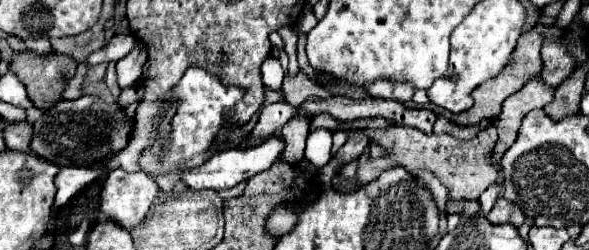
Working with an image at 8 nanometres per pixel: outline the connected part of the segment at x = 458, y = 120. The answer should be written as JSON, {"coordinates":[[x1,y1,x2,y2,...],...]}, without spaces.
{"coordinates":[[534,26,530,32,526,32,526,34,522,34,518,40,520,40,520,44,516,46,516,50,514,50,514,54,512,54,512,58,508,60,508,64,506,64,506,68,498,74,498,76,494,76,494,78,490,78,490,80,486,80,484,84,480,84,474,92,472,92,472,96,474,96,474,106,470,108,470,110,466,110,466,112,462,112,462,114,452,114,452,112,448,112,446,108,440,108,440,106,436,106,436,104,428,104,428,108,434,112,434,114,440,114,440,116,444,116,444,118,448,118,450,122,454,122,454,124,460,124,460,126,474,126,474,124,480,124,482,120,488,120,488,122,494,122,498,116,500,116,500,110,502,110,502,102,508,98,508,96,512,96,514,92,518,92,526,82,528,82,528,78,534,78,538,72,540,72,540,68,542,68,542,58,540,58,540,48,542,48,542,44,544,44,544,40,548,38,548,36,558,36,558,28,548,28,548,26]]}

